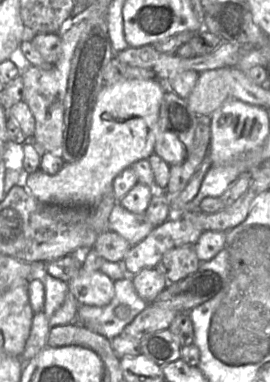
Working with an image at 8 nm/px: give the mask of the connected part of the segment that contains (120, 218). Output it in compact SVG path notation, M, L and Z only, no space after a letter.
M119 203L112 209L108 220L108 230L120 234L132 246L145 239L154 228L145 213L132 213Z

